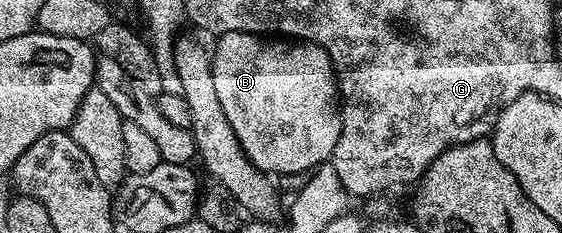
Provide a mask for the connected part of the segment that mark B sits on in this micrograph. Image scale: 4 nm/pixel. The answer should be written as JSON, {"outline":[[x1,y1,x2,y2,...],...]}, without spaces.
{"outline":[[229,31,225,35,216,36,217,44,211,47,213,75,216,88,216,96,219,97,223,110,227,113,227,120,231,123,231,128,235,131,235,137,242,147,243,153,258,170,268,173,273,177,282,175,312,172,321,166,322,163,328,163,332,160,333,150,339,141,341,132,342,108,339,106,339,88,337,86,337,76,333,69,331,57,317,43,308,41,290,41,285,37,266,37,265,35,252,35,246,31]]}

